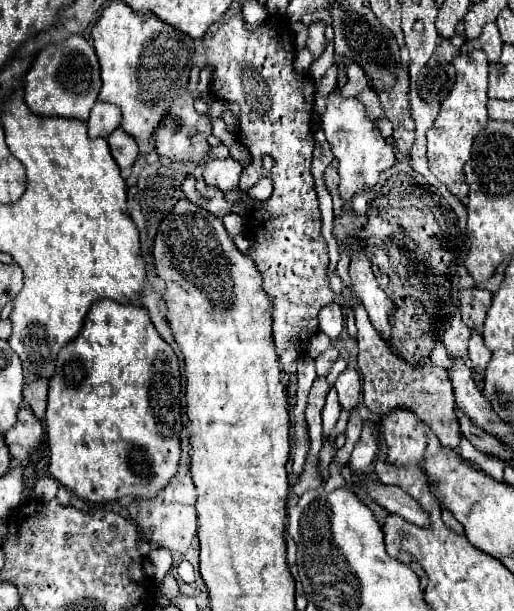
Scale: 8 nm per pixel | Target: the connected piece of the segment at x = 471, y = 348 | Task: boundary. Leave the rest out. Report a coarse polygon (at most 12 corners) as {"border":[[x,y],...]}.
{"border":[[472,332],[468,354],[472,368],[484,372],[492,354],[482,336]]}

